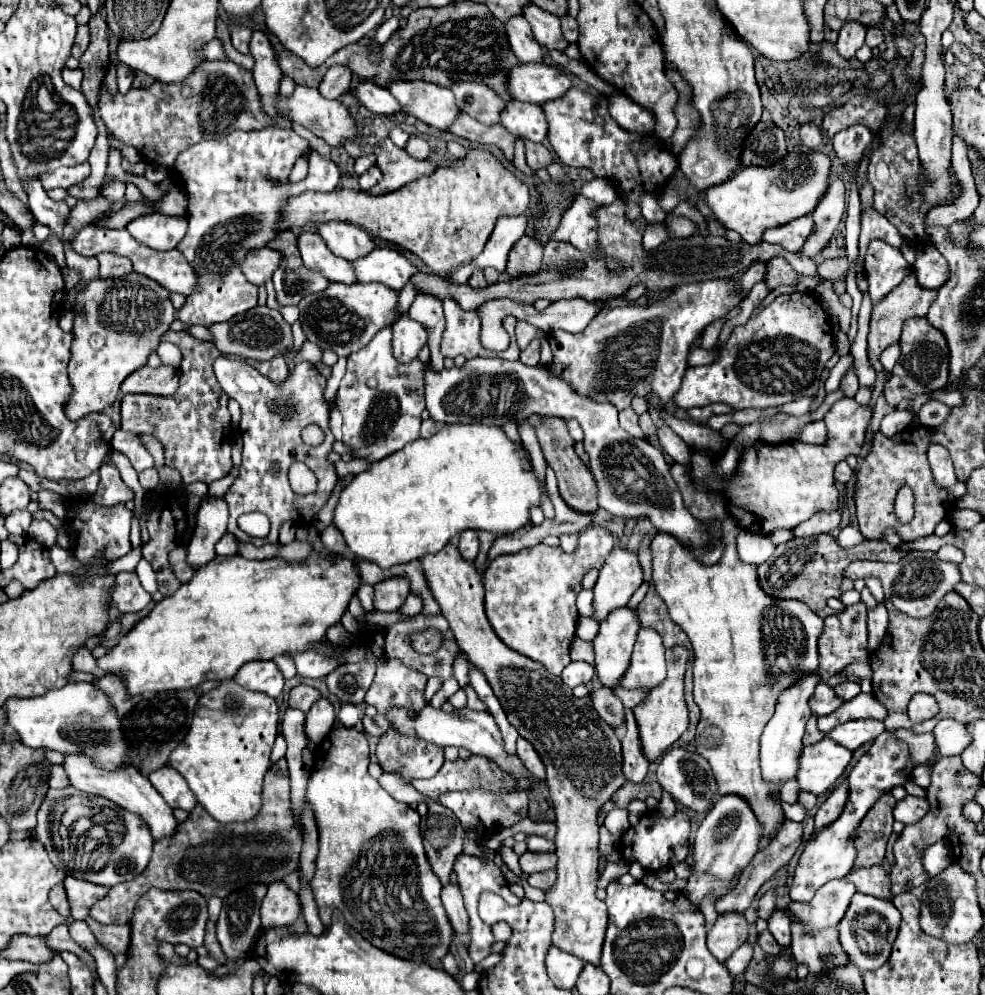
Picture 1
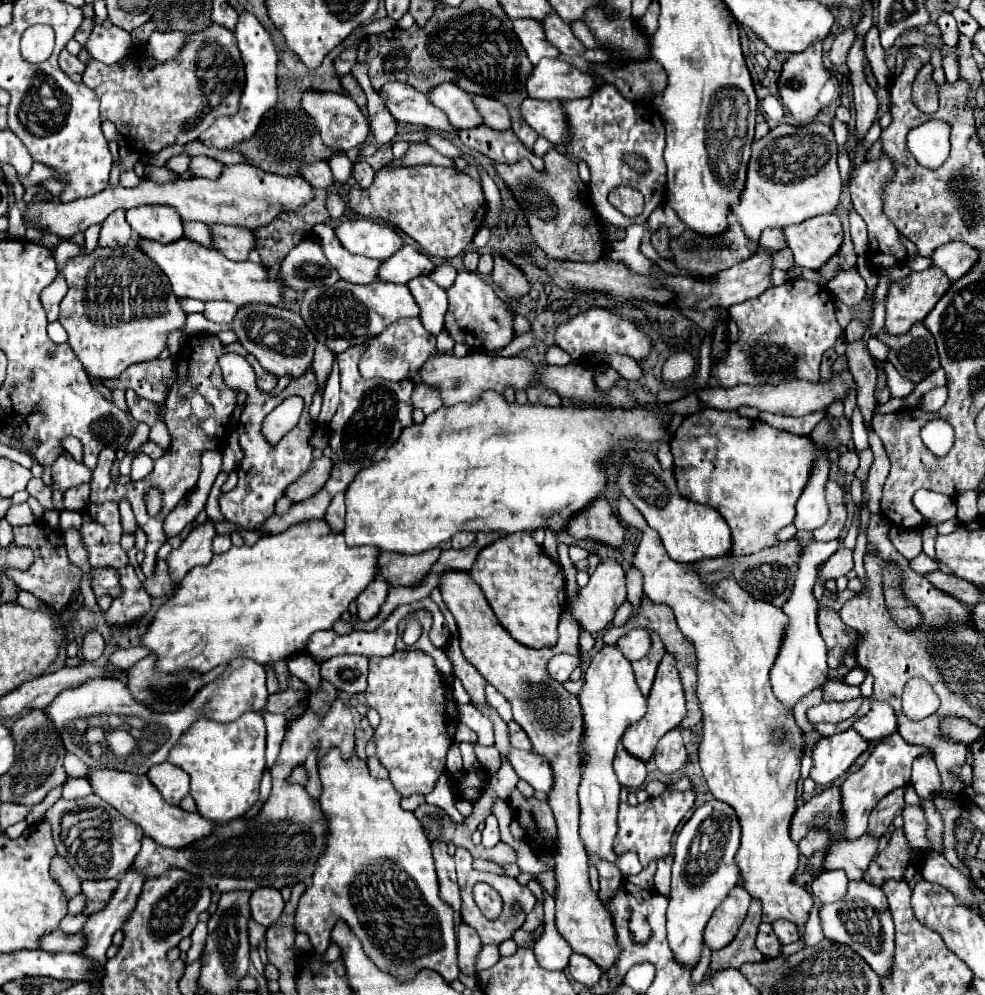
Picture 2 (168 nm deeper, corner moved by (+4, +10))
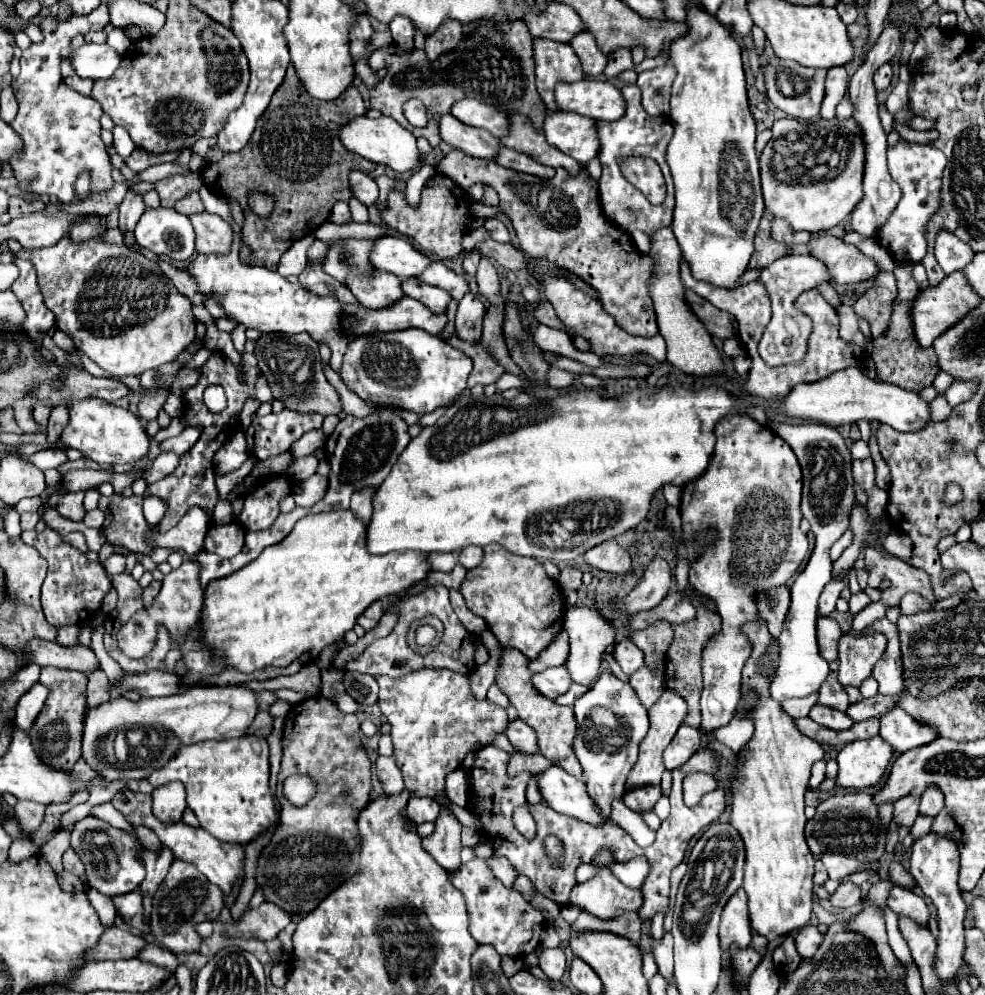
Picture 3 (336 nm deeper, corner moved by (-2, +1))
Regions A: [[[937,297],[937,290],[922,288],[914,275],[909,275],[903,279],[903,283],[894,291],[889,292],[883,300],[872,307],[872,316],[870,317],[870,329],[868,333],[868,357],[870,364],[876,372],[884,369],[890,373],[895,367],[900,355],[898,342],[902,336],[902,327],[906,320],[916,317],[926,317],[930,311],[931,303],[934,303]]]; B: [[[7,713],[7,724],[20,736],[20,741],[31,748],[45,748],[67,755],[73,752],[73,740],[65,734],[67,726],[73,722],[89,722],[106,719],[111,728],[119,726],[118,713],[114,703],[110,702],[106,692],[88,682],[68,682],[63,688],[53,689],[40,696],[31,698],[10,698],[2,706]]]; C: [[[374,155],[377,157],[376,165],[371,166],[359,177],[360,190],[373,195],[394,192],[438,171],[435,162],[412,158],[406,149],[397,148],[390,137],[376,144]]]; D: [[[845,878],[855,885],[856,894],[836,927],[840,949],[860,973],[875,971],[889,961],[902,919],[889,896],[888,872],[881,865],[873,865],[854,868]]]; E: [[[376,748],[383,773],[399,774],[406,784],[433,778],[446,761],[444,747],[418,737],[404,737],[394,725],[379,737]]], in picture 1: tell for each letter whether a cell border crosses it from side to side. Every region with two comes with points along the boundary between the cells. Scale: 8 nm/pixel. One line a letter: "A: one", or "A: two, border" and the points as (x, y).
A: two, border (897, 343), (892, 343), (878, 356), (881, 368)
B: one
C: two, border (376, 164), (381, 178), (368, 191)
D: two, border (856, 892), (873, 895), (889, 898)
E: one

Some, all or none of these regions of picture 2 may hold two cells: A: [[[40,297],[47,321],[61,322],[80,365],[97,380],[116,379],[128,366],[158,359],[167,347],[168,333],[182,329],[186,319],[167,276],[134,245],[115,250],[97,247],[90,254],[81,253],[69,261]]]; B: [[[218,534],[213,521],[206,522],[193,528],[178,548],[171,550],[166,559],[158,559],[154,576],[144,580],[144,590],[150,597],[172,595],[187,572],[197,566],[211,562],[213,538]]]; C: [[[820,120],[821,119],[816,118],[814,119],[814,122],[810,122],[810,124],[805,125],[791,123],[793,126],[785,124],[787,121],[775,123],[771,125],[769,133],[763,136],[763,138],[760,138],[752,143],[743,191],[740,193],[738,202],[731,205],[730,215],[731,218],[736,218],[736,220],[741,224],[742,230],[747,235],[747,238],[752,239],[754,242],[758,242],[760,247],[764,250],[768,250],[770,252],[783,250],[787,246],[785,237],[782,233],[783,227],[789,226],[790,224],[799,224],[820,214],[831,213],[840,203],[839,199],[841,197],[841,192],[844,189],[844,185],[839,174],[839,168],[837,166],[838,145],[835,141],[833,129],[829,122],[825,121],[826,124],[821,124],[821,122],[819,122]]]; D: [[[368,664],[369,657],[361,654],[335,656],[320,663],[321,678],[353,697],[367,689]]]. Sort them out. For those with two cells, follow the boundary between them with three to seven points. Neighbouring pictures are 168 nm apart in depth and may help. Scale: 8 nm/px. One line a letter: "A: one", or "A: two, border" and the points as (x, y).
A: two, border (59, 273), (64, 277), (67, 288), (59, 302), (58, 319)
B: two, border (166, 559), (169, 573), (174, 587)
C: two, border (781, 229), (778, 227), (766, 228), (761, 233), (758, 241)
D: one

